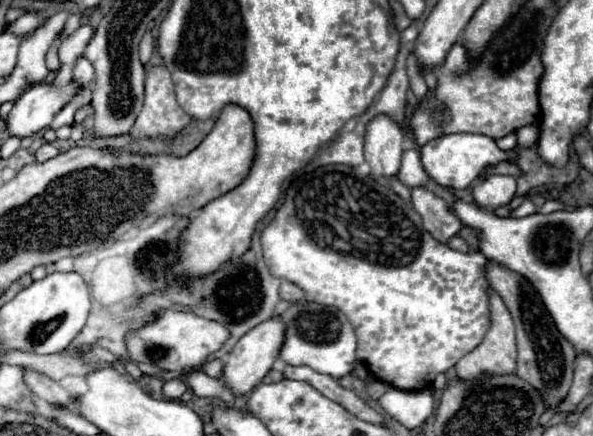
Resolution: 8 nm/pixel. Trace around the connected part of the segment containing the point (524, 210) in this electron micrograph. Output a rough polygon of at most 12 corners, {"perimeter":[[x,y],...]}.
{"perimeter":[[525,200],[510,217],[521,218],[537,212],[531,200]]}

